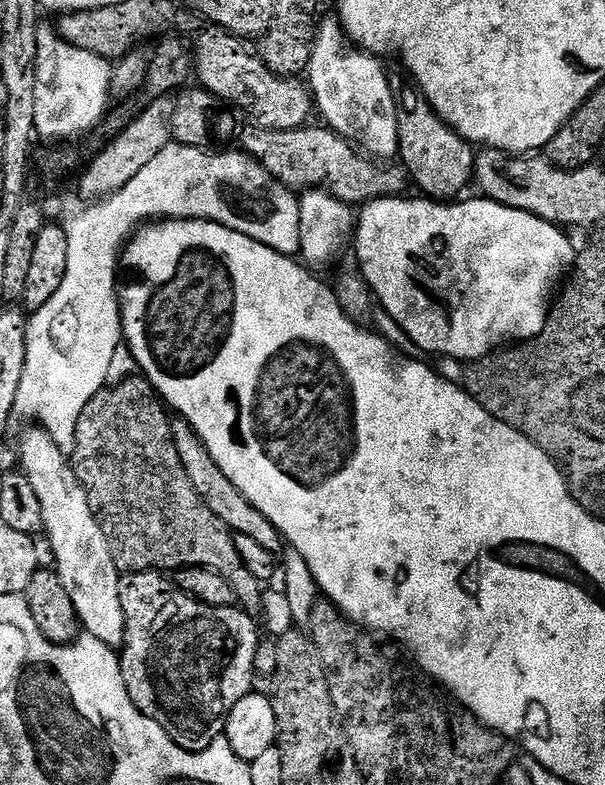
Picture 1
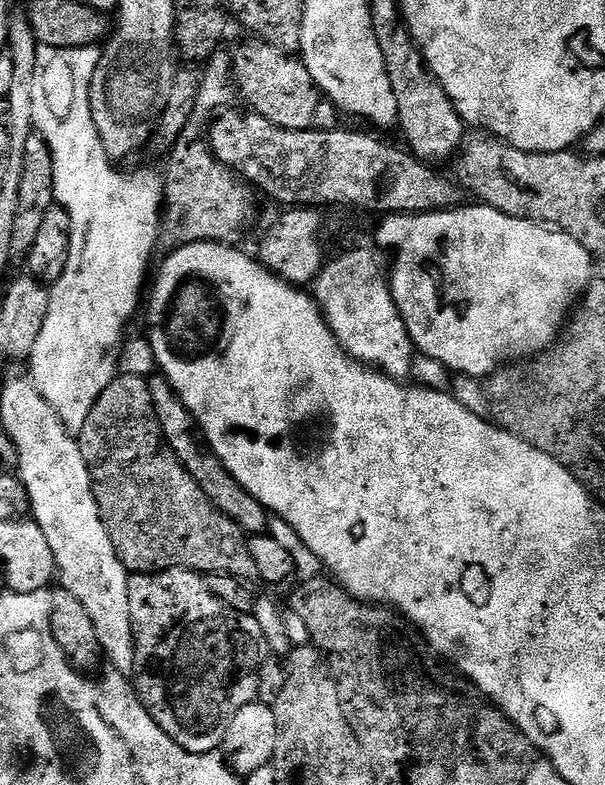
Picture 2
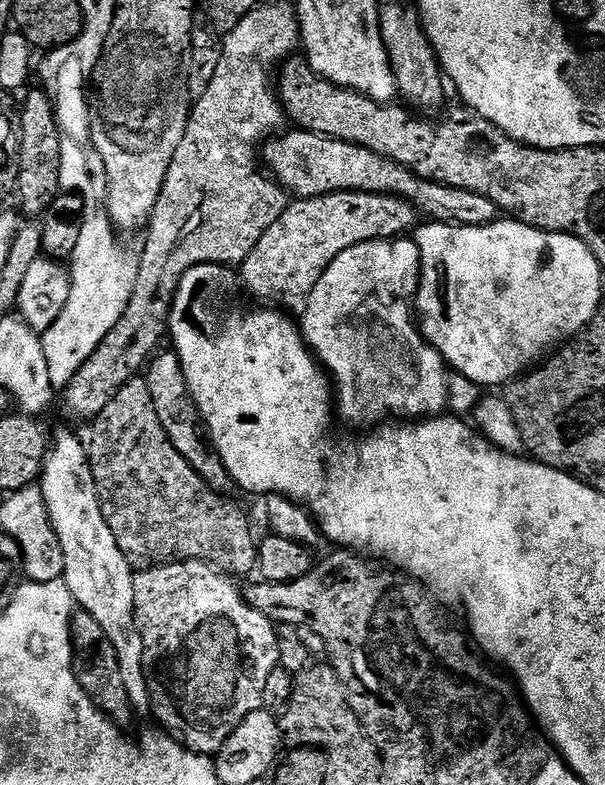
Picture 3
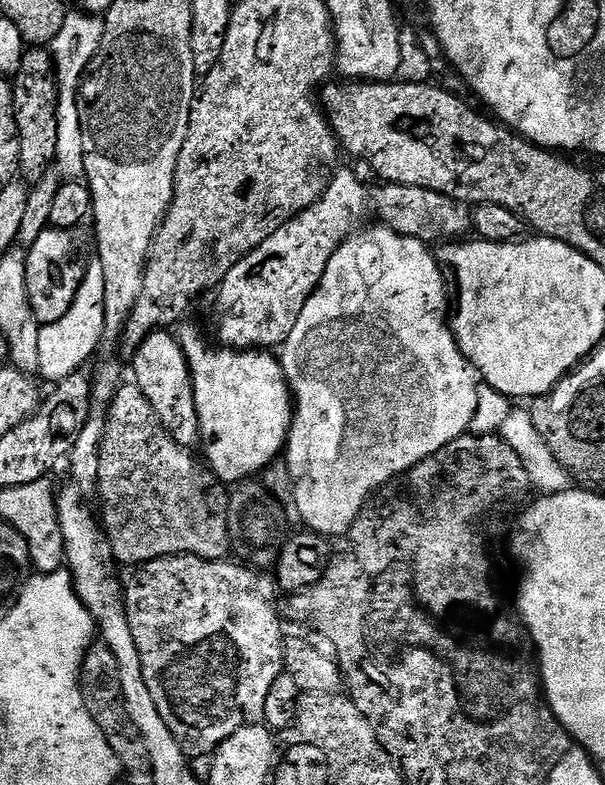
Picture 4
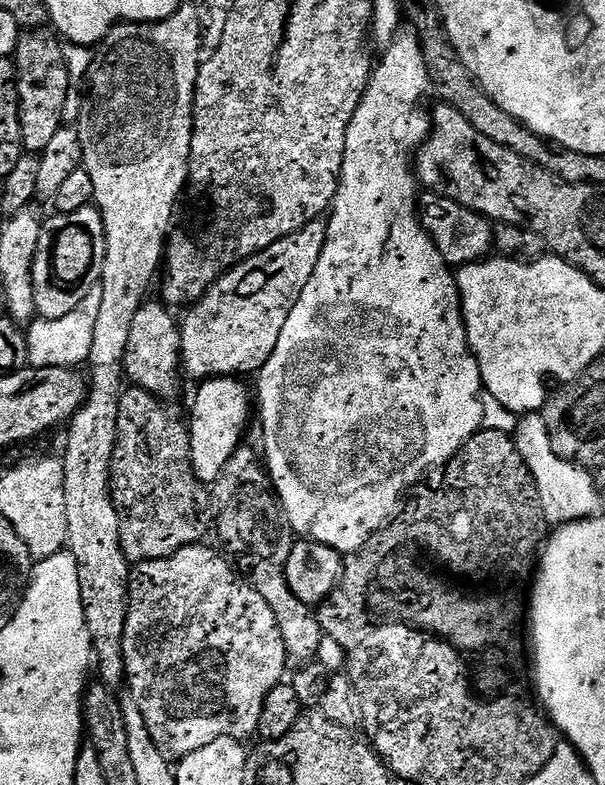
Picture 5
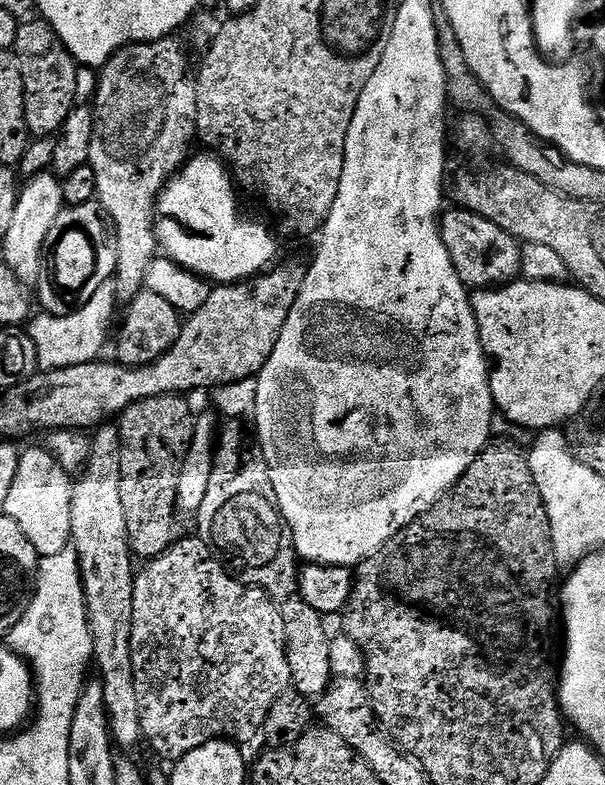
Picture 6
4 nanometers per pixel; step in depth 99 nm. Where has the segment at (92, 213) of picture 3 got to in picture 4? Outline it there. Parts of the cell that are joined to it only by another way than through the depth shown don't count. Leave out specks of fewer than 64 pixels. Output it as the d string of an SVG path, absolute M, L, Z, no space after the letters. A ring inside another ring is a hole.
M99 262L88 265L88 273L84 275L82 286L74 298L68 313L58 322L45 324L38 334L39 375L51 382L65 380L73 372L79 372L84 363L96 352L100 339L106 336L104 330L104 299L106 298L106 282Z

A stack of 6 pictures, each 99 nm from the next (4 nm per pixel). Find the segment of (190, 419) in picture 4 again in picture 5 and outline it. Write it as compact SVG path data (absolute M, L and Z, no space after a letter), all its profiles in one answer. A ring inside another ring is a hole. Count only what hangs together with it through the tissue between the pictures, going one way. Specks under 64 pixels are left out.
M146 302L134 318L132 342L128 355L124 357L124 371L127 379L143 392L148 392L161 402L172 402L180 392L180 324L163 303Z

